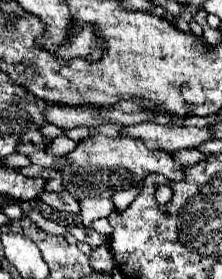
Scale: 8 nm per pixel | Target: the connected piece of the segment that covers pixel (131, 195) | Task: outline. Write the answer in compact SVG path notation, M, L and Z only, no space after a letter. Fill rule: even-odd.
M140 184L138 186L134 186L134 188L130 188L130 190L120 190L120 192L116 192L112 198L114 198L114 206L116 206L116 210L124 210L136 196L138 196L138 192L140 192Z

